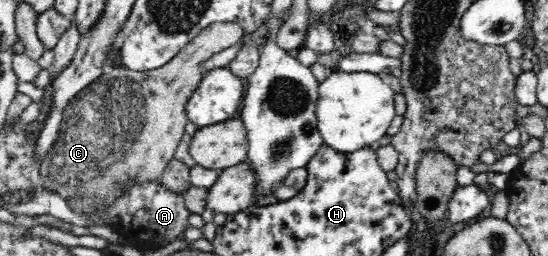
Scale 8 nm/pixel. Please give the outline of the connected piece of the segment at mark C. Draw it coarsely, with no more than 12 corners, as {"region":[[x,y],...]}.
{"region":[[202,29],[173,60],[106,69],[65,107],[41,163],[65,201],[110,206],[174,159],[203,63],[240,42]]}

